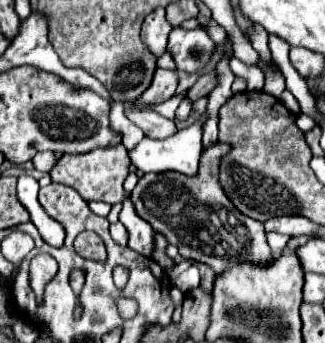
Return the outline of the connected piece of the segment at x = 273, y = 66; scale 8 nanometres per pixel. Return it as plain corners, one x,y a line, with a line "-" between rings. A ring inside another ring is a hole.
262,58
256,64
264,74
266,74
266,84
264,84
264,92
280,98
280,94
284,92
284,74
280,70
280,66
276,62
264,62

